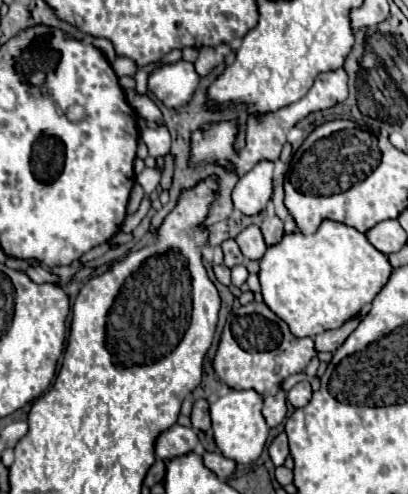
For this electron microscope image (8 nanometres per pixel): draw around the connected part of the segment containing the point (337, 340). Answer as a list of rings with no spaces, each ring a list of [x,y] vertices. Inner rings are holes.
[[[353,317],[353,319],[347,321],[343,327],[333,329],[333,331],[325,331],[325,333],[317,335],[317,337],[315,337],[315,349],[317,349],[317,351],[335,351],[335,349],[349,337],[349,333],[357,327],[357,323],[359,323],[359,319]]]

